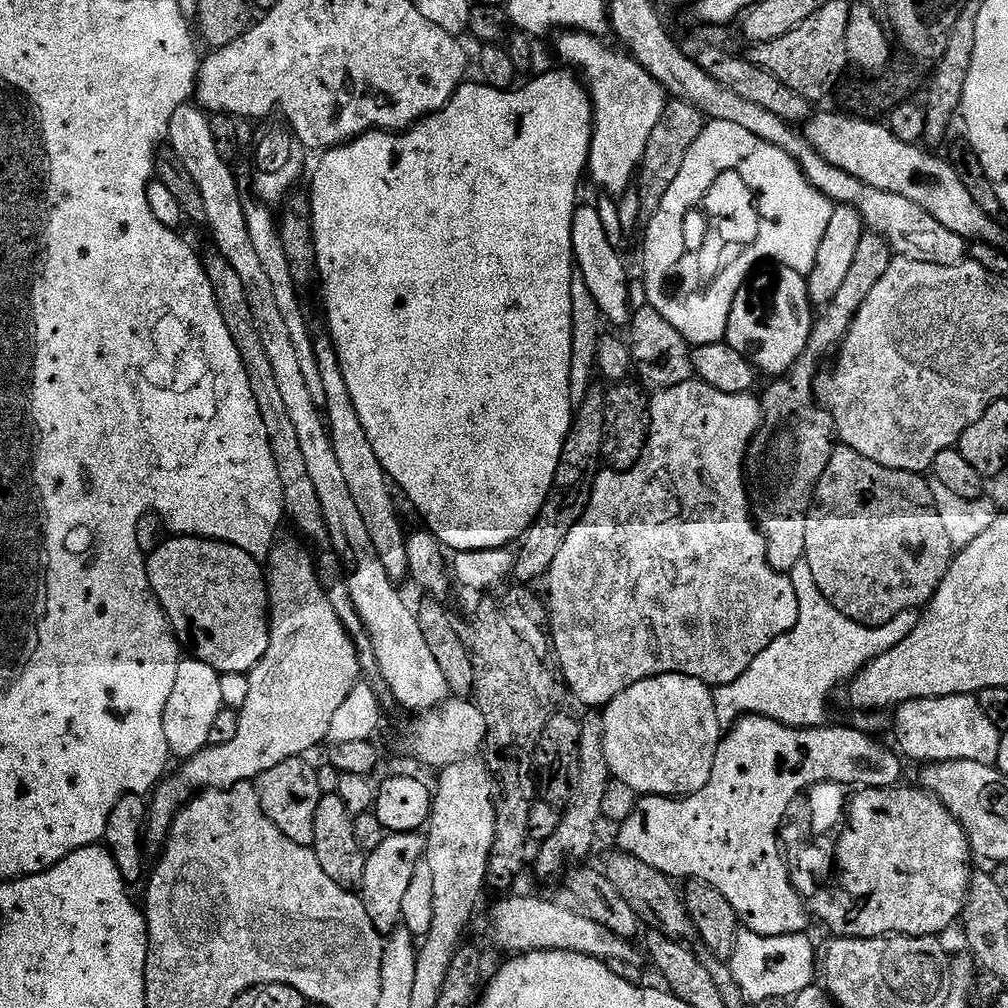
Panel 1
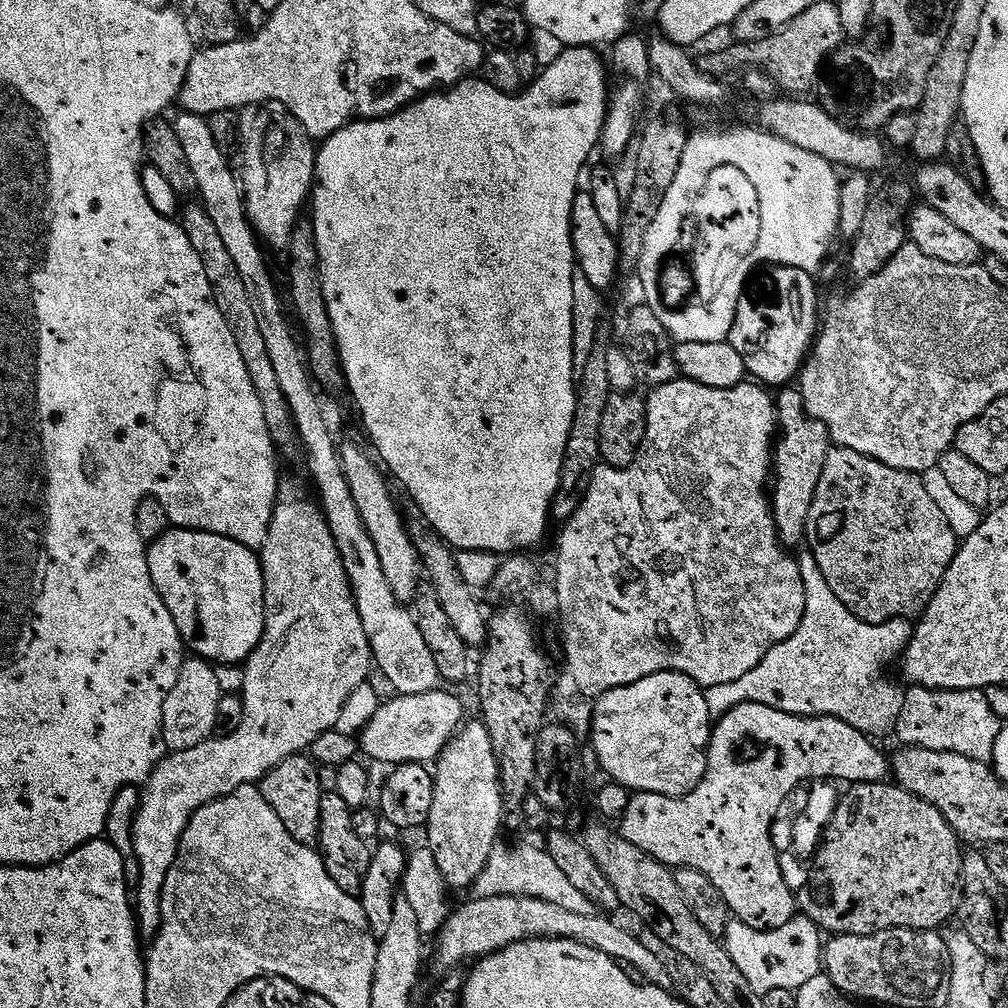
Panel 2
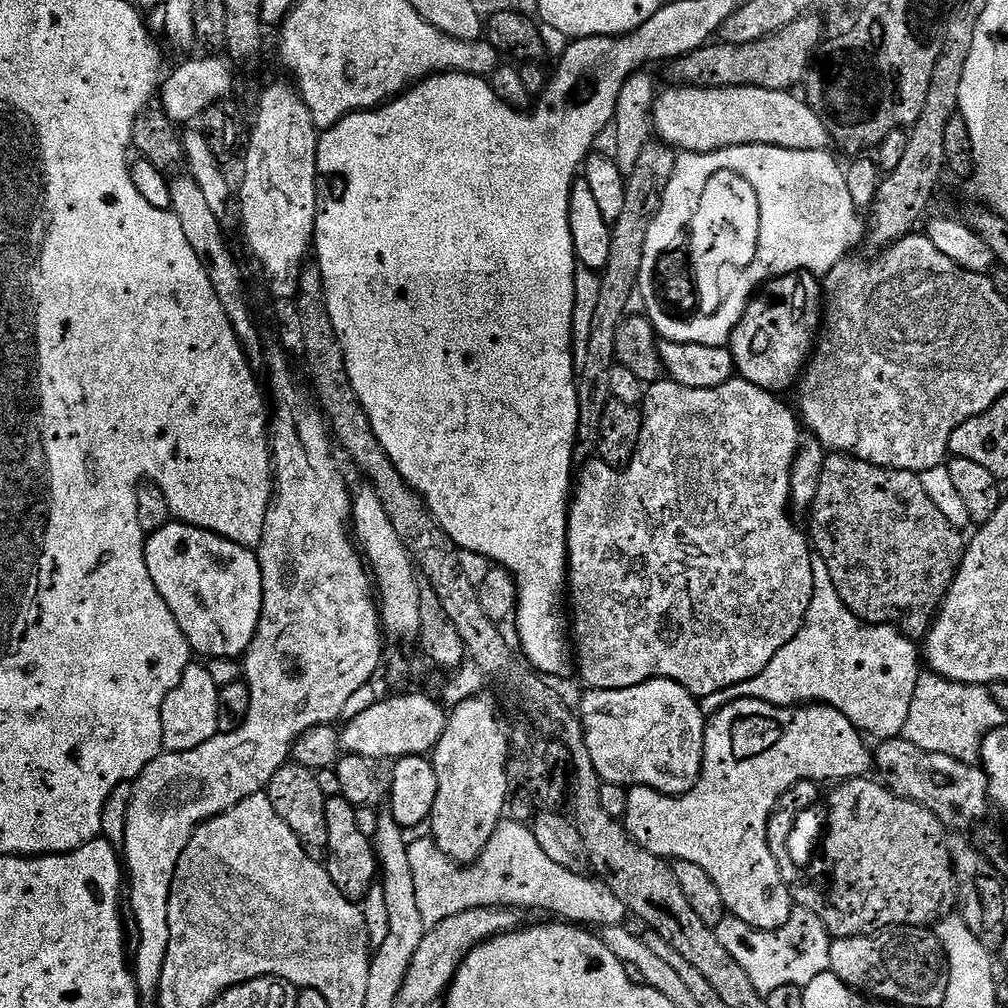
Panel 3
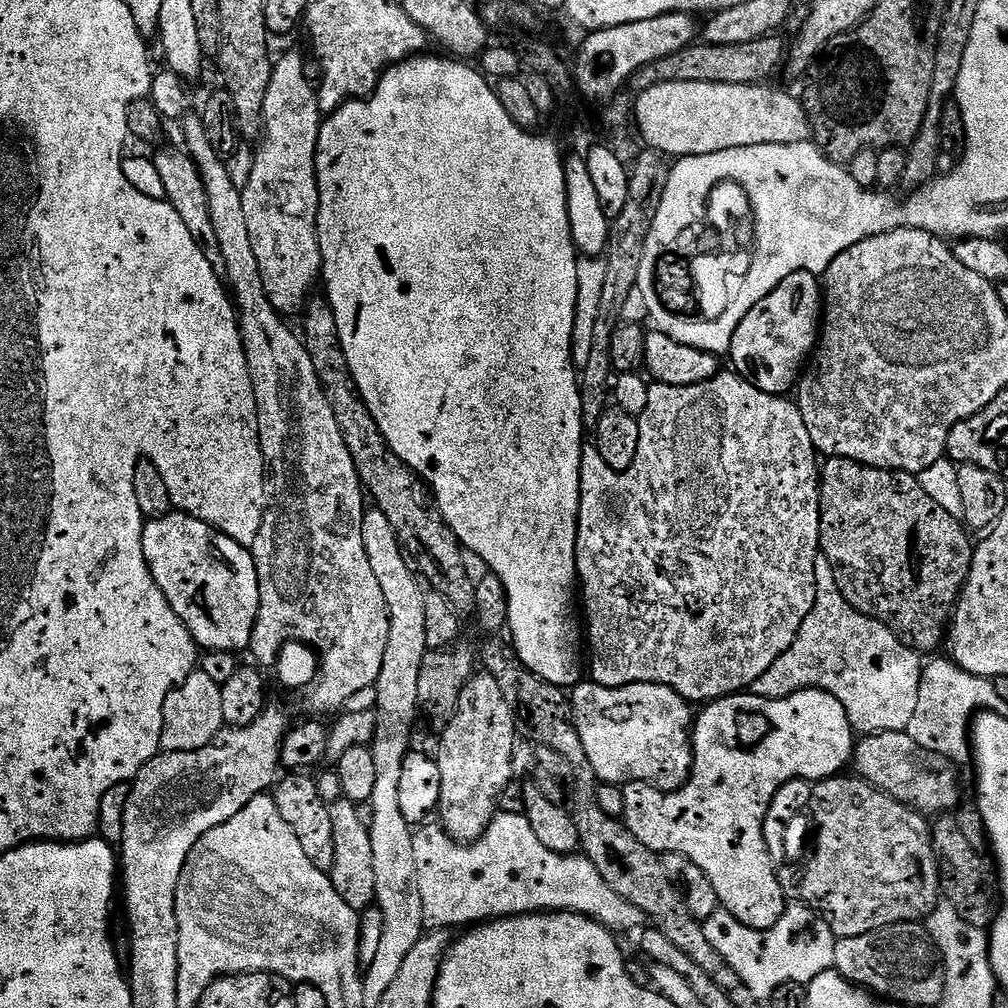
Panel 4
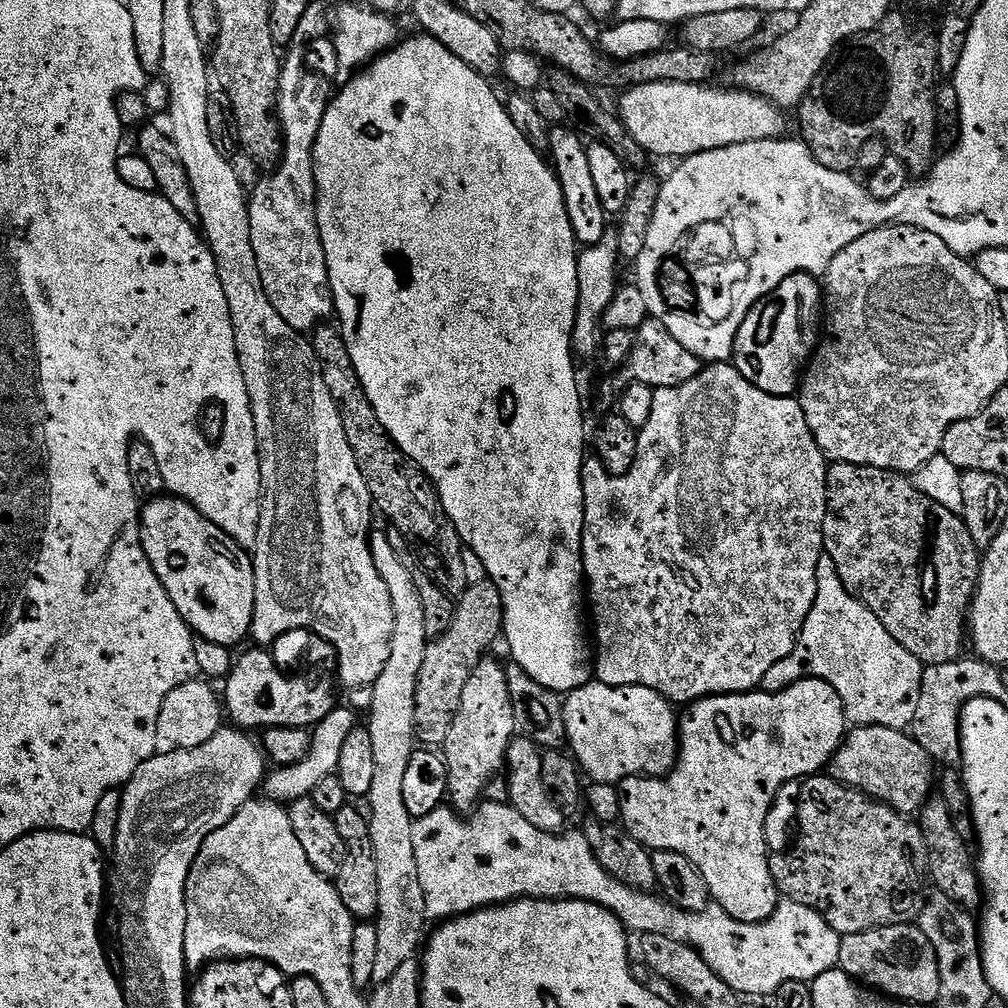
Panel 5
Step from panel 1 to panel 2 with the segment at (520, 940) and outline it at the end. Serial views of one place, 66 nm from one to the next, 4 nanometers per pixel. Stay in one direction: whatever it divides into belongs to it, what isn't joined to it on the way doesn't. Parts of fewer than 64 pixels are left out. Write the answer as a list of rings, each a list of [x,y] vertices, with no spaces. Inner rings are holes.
[[[499,896],[498,898],[472,898],[469,904],[464,904],[460,909],[453,911],[449,915],[446,923],[440,927],[438,935],[435,937],[436,943],[436,964],[444,970],[456,970],[463,960],[479,961],[486,956],[493,956],[495,952],[502,951],[503,948],[514,946],[520,940],[573,940],[579,944],[590,946],[594,950],[602,950],[612,960],[621,966],[630,966],[638,970],[639,974],[644,976],[645,981],[651,987],[662,988],[665,990],[672,988],[670,974],[666,974],[666,966],[658,962],[655,954],[650,954],[646,946],[642,946],[640,936],[634,934],[631,936],[620,924],[615,924],[615,919],[609,918],[604,914],[593,914],[586,916],[582,914],[573,914],[570,910],[562,910],[560,906],[554,906],[550,902],[542,902],[529,896]]]

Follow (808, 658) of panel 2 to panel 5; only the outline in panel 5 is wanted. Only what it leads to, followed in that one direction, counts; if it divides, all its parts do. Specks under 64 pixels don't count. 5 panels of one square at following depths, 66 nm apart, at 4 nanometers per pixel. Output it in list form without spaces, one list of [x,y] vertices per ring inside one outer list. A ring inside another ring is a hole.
[[[825,554],[818,562],[816,601],[798,642],[789,656],[766,670],[762,688],[766,692],[783,692],[795,680],[813,676],[838,690],[849,725],[908,730],[918,710],[924,669],[925,665],[888,633],[871,610],[849,594],[834,562]]]

